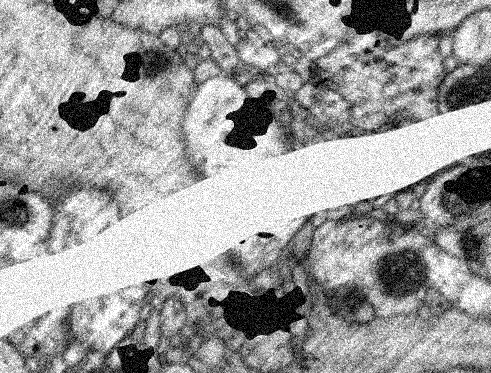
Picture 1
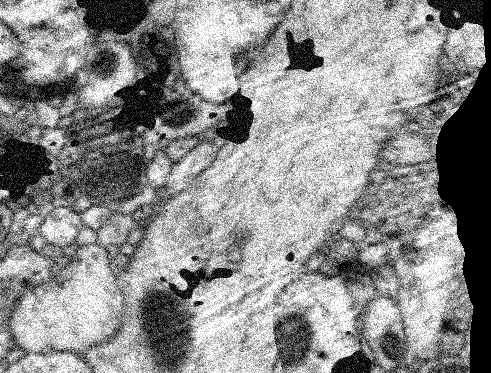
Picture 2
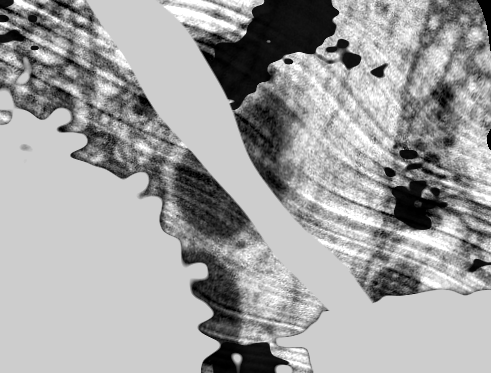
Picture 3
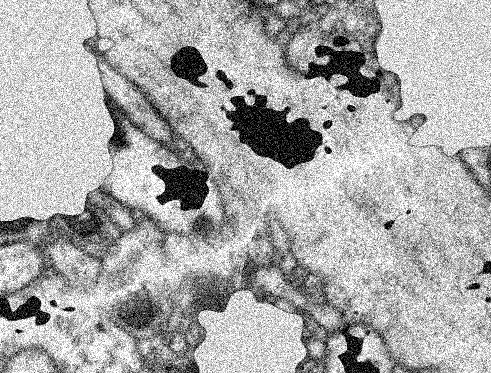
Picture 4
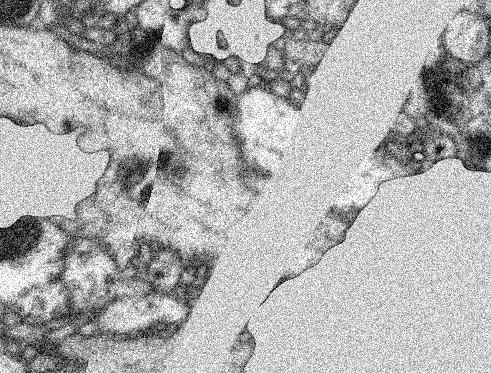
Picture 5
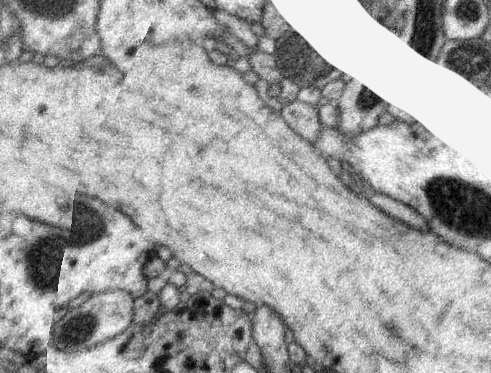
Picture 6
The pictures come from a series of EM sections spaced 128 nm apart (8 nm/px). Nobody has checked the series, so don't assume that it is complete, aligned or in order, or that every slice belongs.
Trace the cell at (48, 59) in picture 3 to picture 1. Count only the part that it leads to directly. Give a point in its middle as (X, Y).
(484, 35)

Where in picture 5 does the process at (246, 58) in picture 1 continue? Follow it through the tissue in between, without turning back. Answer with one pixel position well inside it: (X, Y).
(313, 53)

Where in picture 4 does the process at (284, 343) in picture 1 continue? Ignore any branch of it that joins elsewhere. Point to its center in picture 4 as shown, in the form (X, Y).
(304, 50)

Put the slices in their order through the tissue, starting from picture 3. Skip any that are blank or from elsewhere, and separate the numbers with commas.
3, 2, 6, 4, 5, 1

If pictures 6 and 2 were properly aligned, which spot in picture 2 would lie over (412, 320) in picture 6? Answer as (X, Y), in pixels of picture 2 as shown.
(369, 0)

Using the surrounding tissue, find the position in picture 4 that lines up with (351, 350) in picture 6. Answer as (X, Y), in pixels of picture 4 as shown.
(224, 5)

